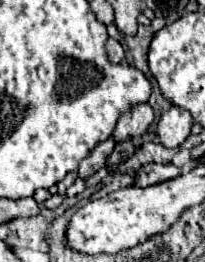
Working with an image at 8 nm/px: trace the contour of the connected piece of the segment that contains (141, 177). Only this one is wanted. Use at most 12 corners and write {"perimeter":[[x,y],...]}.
{"perimeter":[[146,164],[136,172],[138,186],[152,186],[182,174],[174,164]]}

